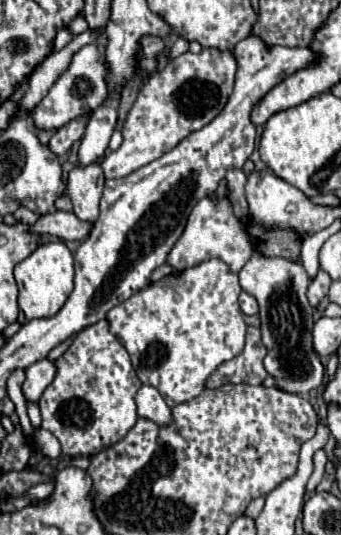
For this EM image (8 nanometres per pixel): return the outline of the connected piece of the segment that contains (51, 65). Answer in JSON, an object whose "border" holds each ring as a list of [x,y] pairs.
{"border":[[[87,30],[79,36],[75,36],[61,52],[55,52],[55,54],[49,54],[33,72],[31,80],[29,80],[29,90],[23,98],[23,106],[31,112],[31,108],[47,94],[47,90],[53,86],[53,82],[59,78],[61,72],[67,70],[69,62],[71,62],[71,54],[77,52],[79,48],[87,46],[87,44],[93,44],[95,42],[95,32],[93,30]]]}

